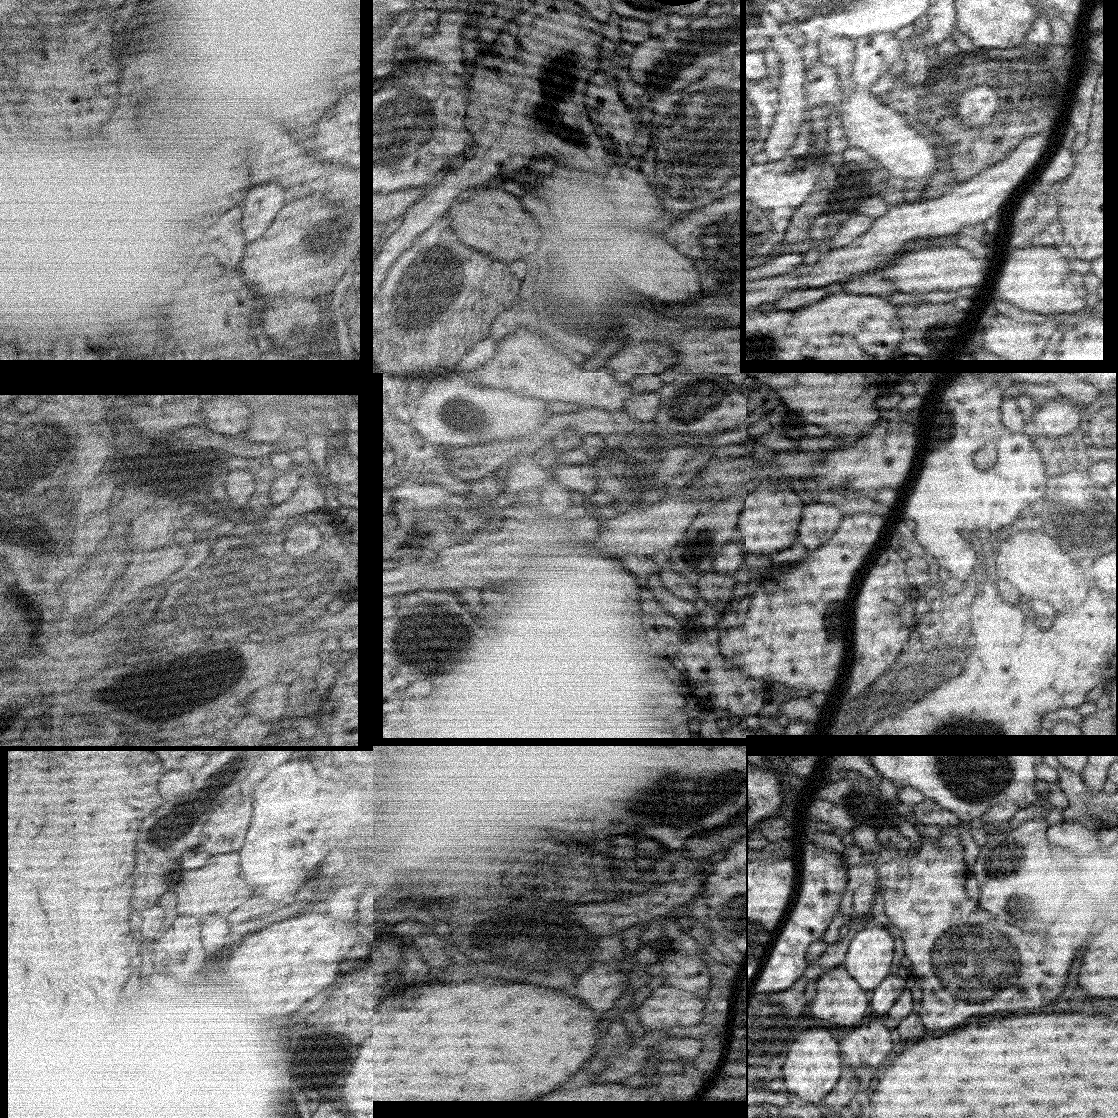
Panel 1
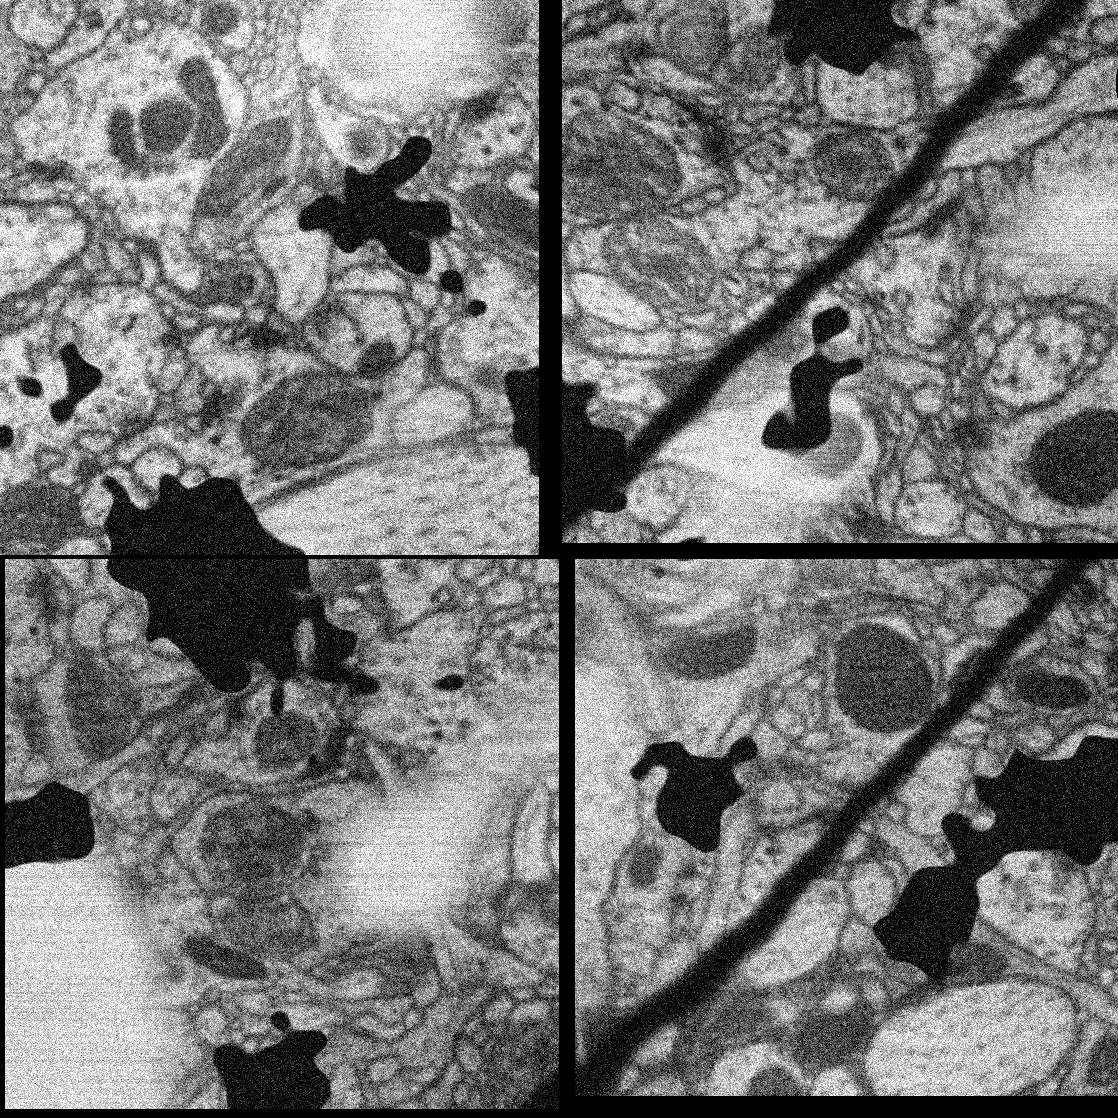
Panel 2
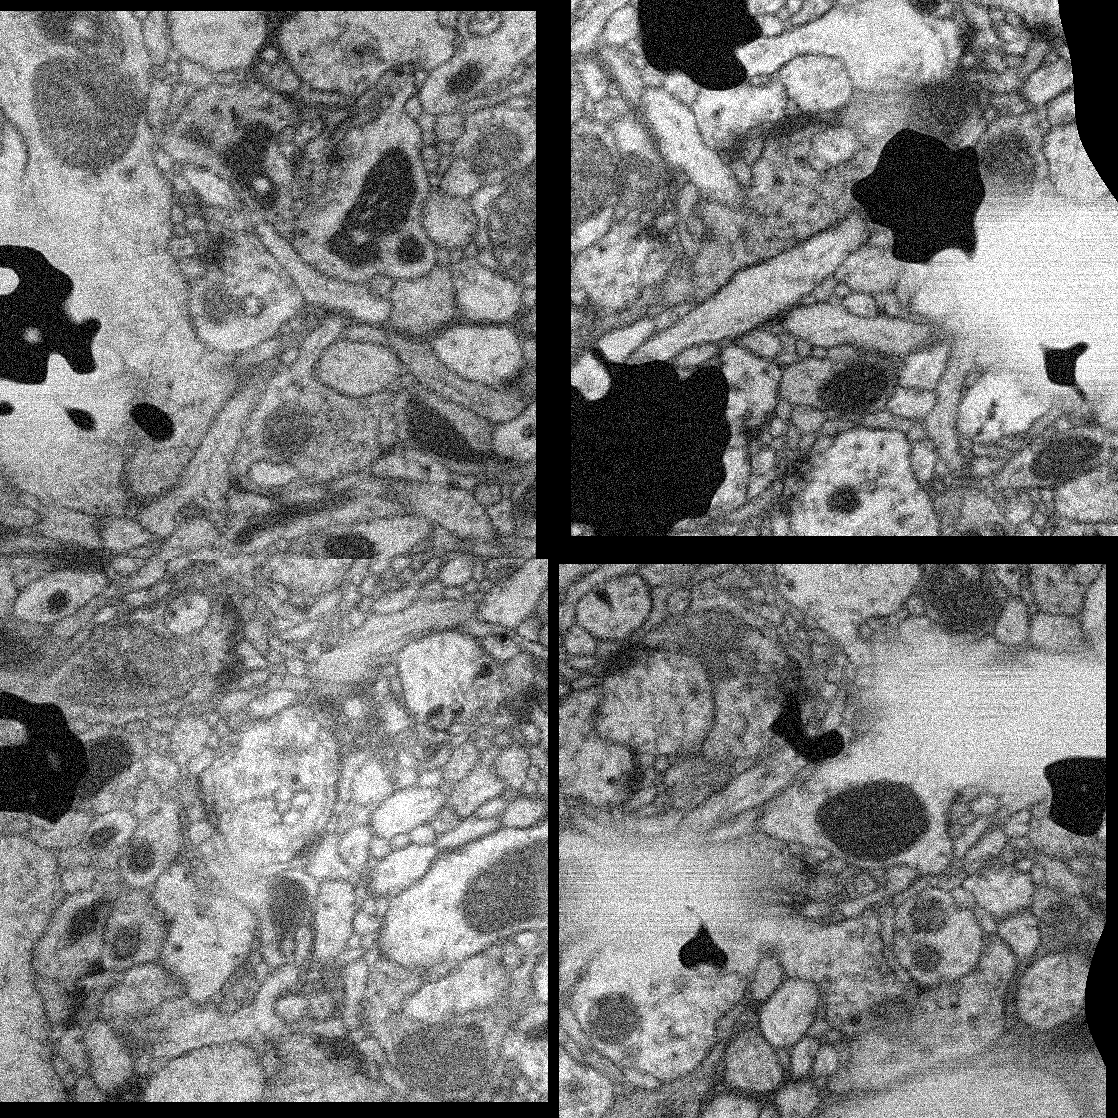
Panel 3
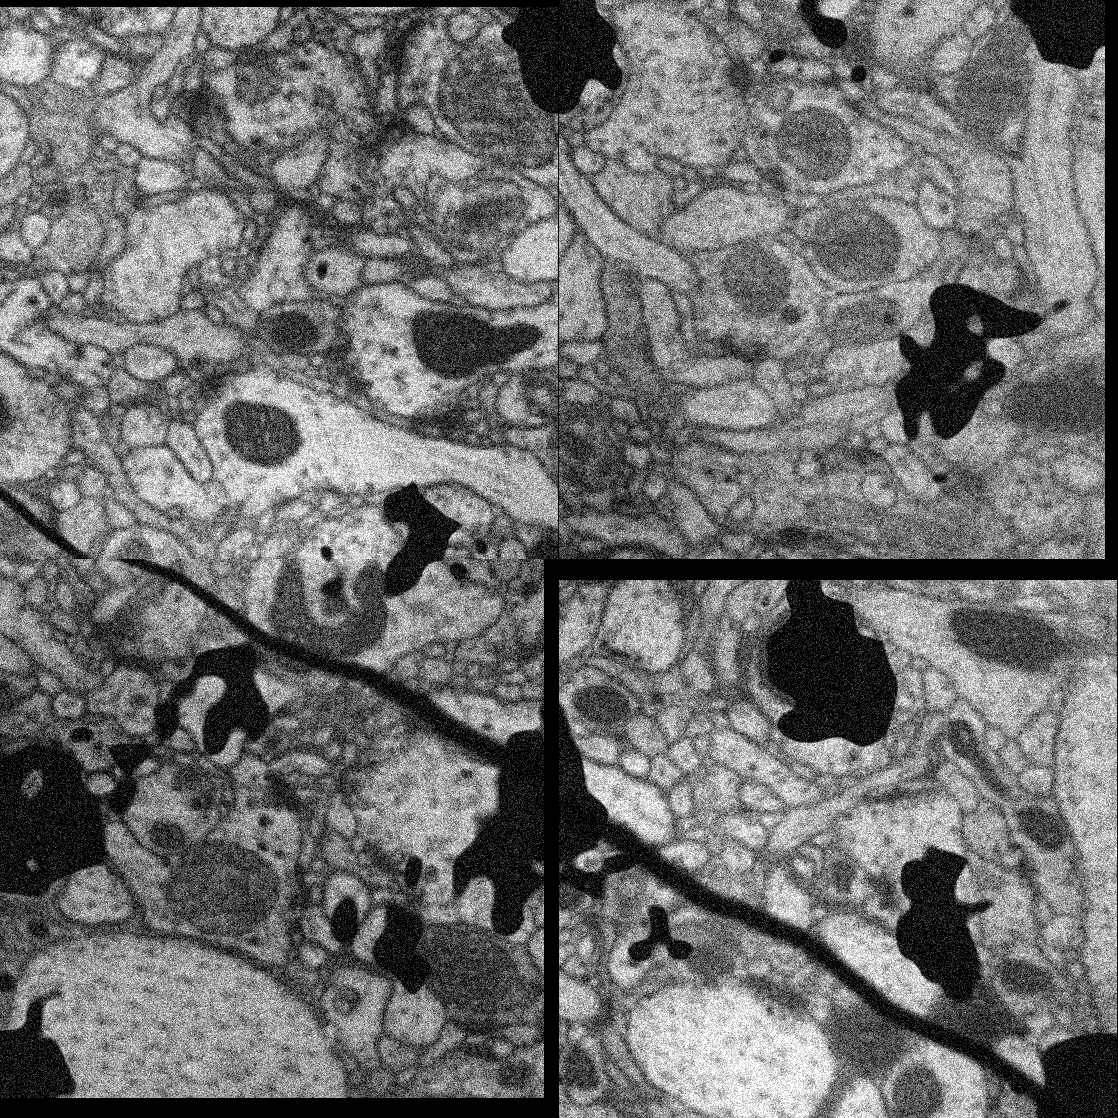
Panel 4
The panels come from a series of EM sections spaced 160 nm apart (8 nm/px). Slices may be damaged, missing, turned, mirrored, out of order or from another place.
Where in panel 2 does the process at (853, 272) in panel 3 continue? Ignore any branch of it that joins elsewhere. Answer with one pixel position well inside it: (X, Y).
(917, 260)

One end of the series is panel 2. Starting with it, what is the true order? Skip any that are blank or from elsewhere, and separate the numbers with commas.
2, 4, 1, 3

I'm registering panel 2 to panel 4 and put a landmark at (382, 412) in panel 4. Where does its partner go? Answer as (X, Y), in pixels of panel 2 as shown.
(725, 404)

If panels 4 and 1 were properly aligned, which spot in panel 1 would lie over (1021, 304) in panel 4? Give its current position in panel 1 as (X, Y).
(179, 334)

